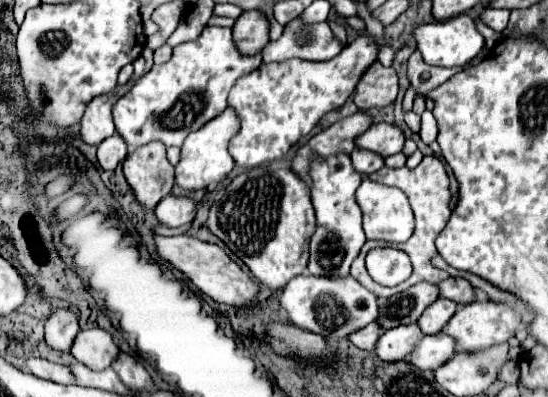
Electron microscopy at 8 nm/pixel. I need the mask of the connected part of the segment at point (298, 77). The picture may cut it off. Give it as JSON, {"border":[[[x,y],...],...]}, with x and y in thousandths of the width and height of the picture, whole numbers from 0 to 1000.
{"border":[[[661,86],[599,156],[496,156],[474,161],[471,176],[438,191],[416,242],[416,267],[427,272],[438,302],[438,327],[420,353],[416,373],[431,418],[453,428],[526,388],[547,348],[569,332],[595,282],[620,272],[635,252],[657,191],[686,151],[686,141],[690,121],[682,96]]]}

